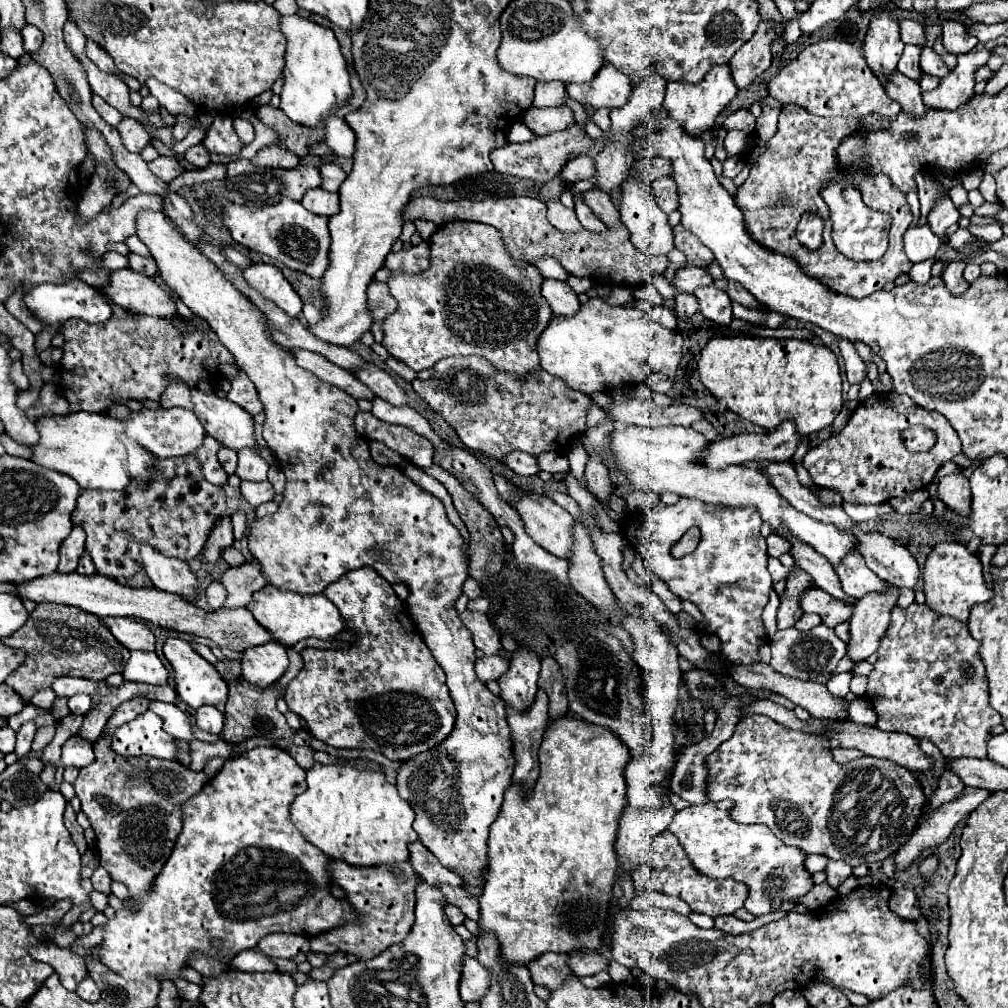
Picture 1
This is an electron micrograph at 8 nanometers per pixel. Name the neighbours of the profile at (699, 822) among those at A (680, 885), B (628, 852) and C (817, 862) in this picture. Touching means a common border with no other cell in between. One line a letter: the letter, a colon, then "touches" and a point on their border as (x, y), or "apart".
A: touches (702, 873)
B: touches (671, 820)
C: touches (805, 866)

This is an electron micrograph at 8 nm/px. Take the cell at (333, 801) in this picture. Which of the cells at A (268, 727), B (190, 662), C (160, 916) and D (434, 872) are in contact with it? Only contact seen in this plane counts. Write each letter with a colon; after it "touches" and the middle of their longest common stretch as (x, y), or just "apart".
A: apart
B: apart
C: touches (297, 828)
D: touches (408, 847)

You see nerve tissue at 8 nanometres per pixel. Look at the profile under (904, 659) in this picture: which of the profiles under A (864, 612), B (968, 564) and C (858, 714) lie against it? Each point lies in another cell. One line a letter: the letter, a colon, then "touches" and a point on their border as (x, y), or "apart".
A: touches (886, 629)
B: touches (945, 615)
C: touches (872, 708)

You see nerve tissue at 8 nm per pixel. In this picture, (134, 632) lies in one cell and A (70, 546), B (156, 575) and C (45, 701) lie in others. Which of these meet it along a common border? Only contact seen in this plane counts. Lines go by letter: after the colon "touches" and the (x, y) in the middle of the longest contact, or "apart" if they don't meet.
A: apart
B: apart
C: apart

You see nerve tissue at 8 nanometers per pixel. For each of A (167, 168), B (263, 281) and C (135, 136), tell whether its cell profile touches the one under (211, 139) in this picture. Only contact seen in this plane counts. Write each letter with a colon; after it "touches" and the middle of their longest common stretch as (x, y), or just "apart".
A: apart
B: apart
C: apart

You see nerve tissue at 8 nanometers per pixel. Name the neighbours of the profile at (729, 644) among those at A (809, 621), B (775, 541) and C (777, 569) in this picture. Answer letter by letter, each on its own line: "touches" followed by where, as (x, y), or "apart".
A: apart
B: touches (766, 547)
C: touches (769, 571)

